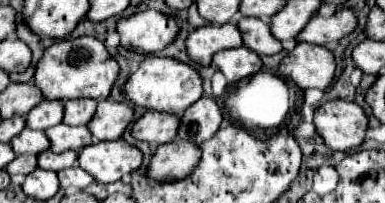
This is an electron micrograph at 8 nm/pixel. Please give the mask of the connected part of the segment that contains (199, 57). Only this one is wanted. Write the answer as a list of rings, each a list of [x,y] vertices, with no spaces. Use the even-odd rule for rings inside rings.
[[[233,23],[227,25],[205,25],[199,29],[193,29],[185,41],[189,59],[197,65],[211,65],[211,57],[217,51],[241,47],[241,35],[239,29]]]

